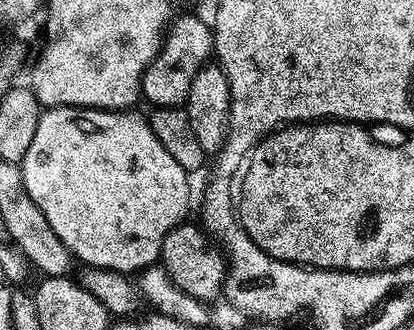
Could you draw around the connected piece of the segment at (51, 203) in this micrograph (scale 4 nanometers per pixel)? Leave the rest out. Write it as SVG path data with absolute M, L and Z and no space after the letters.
M54 106L45 109L38 120L38 129L34 132L34 141L30 143L30 149L26 151L22 163L24 176L24 189L29 193L30 199L34 200L34 204L42 210L46 220L50 222L51 228L54 230L58 239L62 240L62 244L66 246L69 252L77 259L84 261L83 265L88 268L106 268L107 270L117 270L119 274L131 275L133 272L139 272L147 269L148 266L153 265L160 257L160 249L162 248L162 240L168 235L172 229L189 217L188 215L188 201L192 198L192 190L188 187L188 178L190 178L189 171L182 168L182 164L178 164L178 160L174 160L174 156L170 156L170 152L166 152L166 148L162 148L162 144L158 144L158 136L154 136L154 132L150 128L147 117L142 113L132 114L136 112L121 112L118 110L89 110L83 106Z

